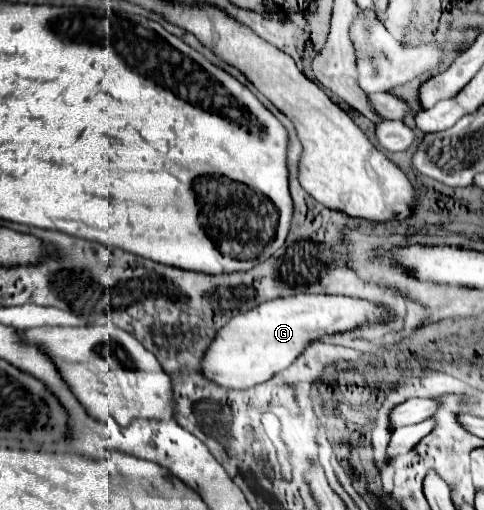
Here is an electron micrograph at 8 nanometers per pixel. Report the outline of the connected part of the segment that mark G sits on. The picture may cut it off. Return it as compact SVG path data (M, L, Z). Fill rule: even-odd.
M292 295L292 297L282 297L282 299L272 299L266 303L260 303L252 311L246 311L242 315L232 317L216 335L212 345L208 347L204 359L202 359L202 375L208 377L210 381L228 387L228 389L248 389L254 387L262 381L268 381L272 375L284 371L290 367L298 355L308 347L308 343L320 339L322 335L334 335L342 331L354 331L370 323L388 323L392 319L392 313L366 299L354 299L346 295Z

